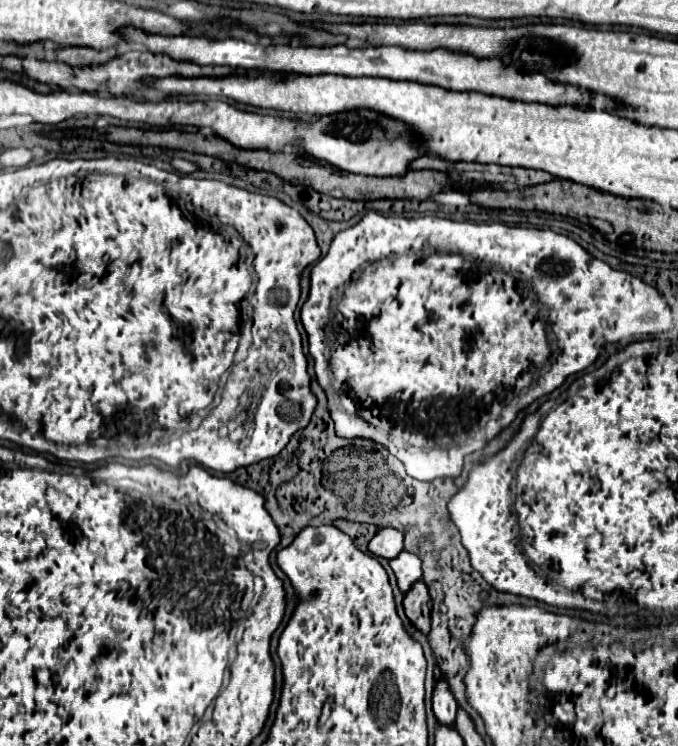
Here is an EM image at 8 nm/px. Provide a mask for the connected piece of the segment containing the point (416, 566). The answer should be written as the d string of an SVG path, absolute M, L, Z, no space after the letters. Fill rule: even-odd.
M402 550L396 560L390 560L390 568L396 574L398 588L402 590L402 594L406 594L412 588L412 584L416 584L422 578L420 558L416 554L406 552L406 550Z

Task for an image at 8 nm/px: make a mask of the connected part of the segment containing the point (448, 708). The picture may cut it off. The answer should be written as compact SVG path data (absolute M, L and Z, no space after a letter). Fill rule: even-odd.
M440 680L434 688L434 698L432 698L432 708L434 708L434 716L436 722L442 726L454 726L456 722L456 702L454 696L448 692L448 688L444 688L444 680Z

